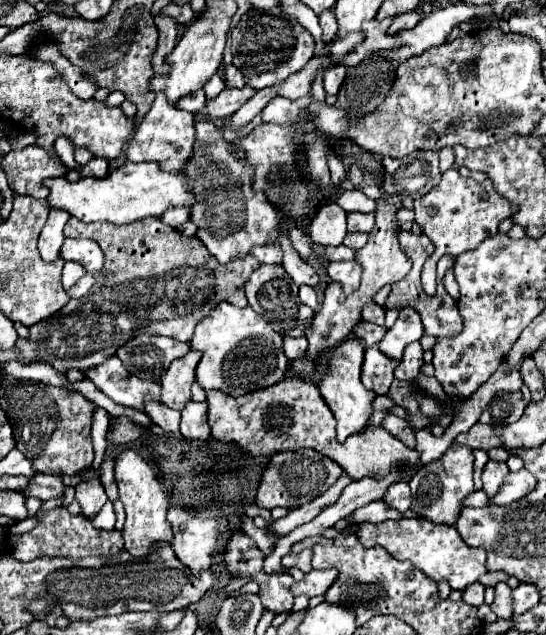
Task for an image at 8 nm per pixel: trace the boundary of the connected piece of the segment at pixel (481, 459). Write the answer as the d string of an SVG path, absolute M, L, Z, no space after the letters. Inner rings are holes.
M476 449L473 452L474 456L474 488L476 491L480 491L482 489L482 469L484 469L484 465L486 465L486 461L488 461L488 453L484 451L484 449Z

